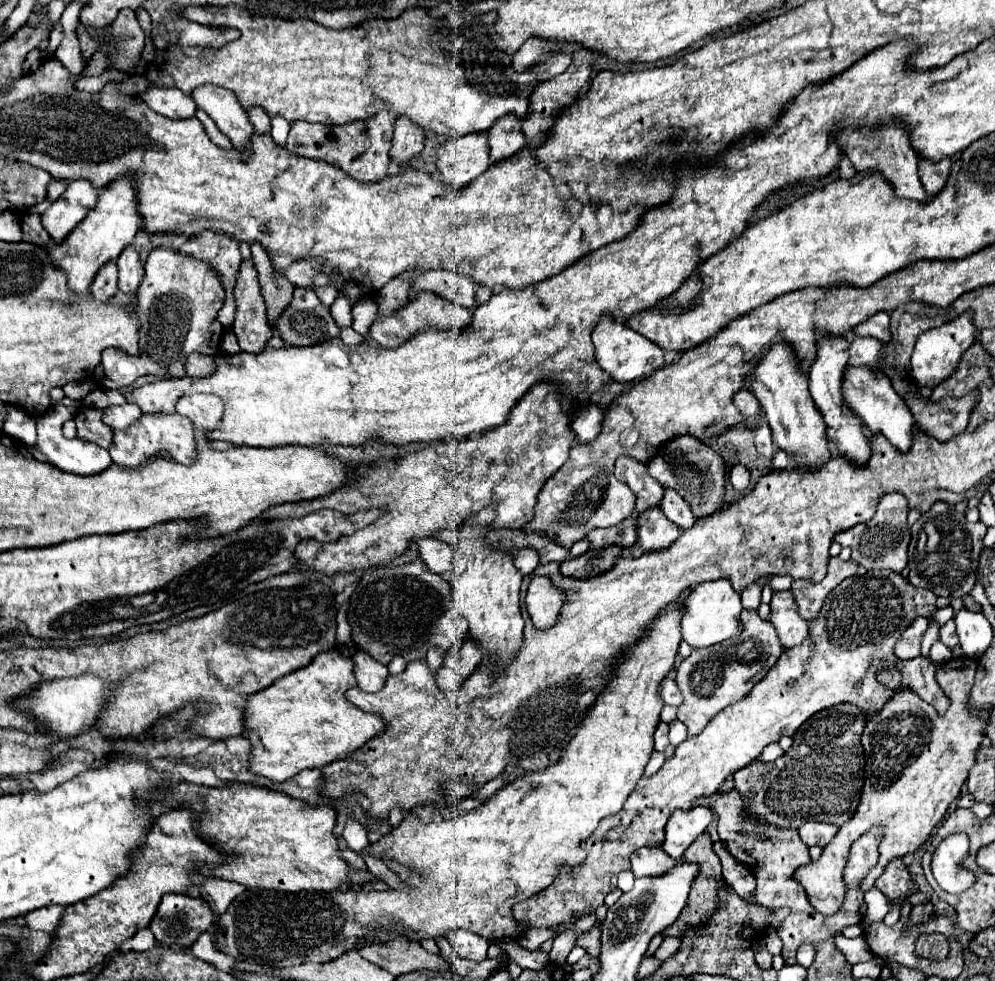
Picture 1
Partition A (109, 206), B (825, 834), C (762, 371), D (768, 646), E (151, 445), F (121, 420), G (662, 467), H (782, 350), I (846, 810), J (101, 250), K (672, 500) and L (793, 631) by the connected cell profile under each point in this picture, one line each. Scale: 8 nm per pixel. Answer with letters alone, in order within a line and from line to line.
A J
B
C H
D
E
F
G
I
K
L

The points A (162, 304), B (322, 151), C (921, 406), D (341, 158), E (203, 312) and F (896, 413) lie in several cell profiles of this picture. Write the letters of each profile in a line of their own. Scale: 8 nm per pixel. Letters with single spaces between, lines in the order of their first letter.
A E
B D
C
F

